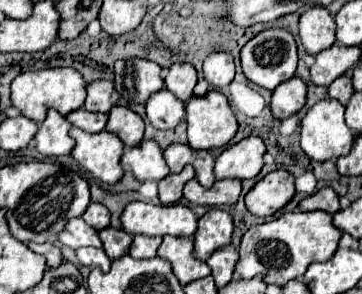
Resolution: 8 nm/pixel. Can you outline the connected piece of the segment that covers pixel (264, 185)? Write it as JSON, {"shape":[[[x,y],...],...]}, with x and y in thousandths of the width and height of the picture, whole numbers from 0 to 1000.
{"shape":[[[768,575],[718,609],[680,656],[680,704],[707,738],[746,738],[773,718],[812,656],[812,595],[790,575]]]}

